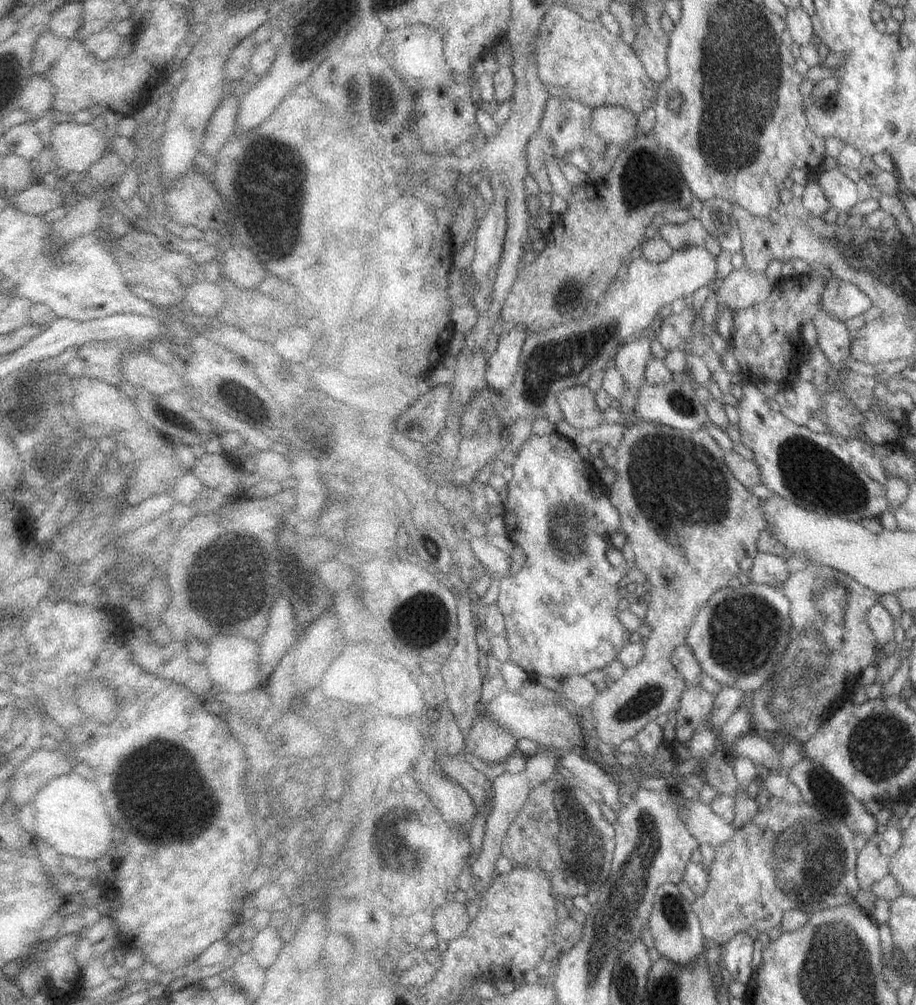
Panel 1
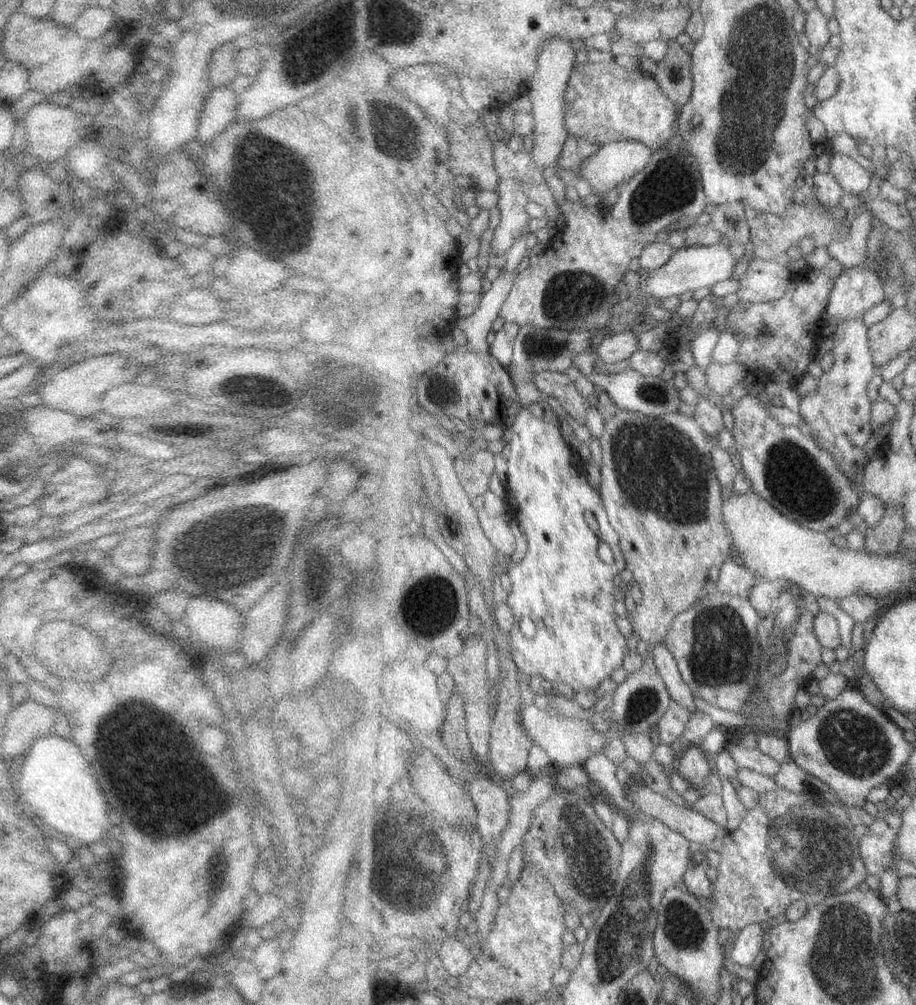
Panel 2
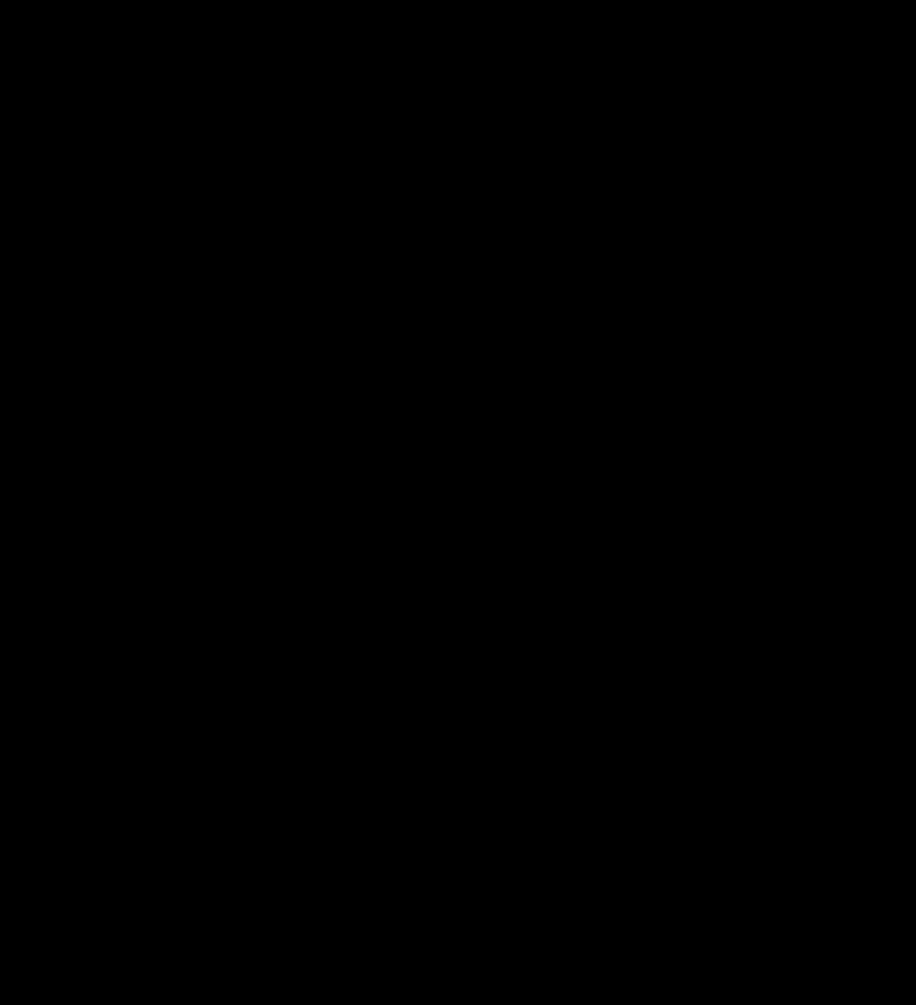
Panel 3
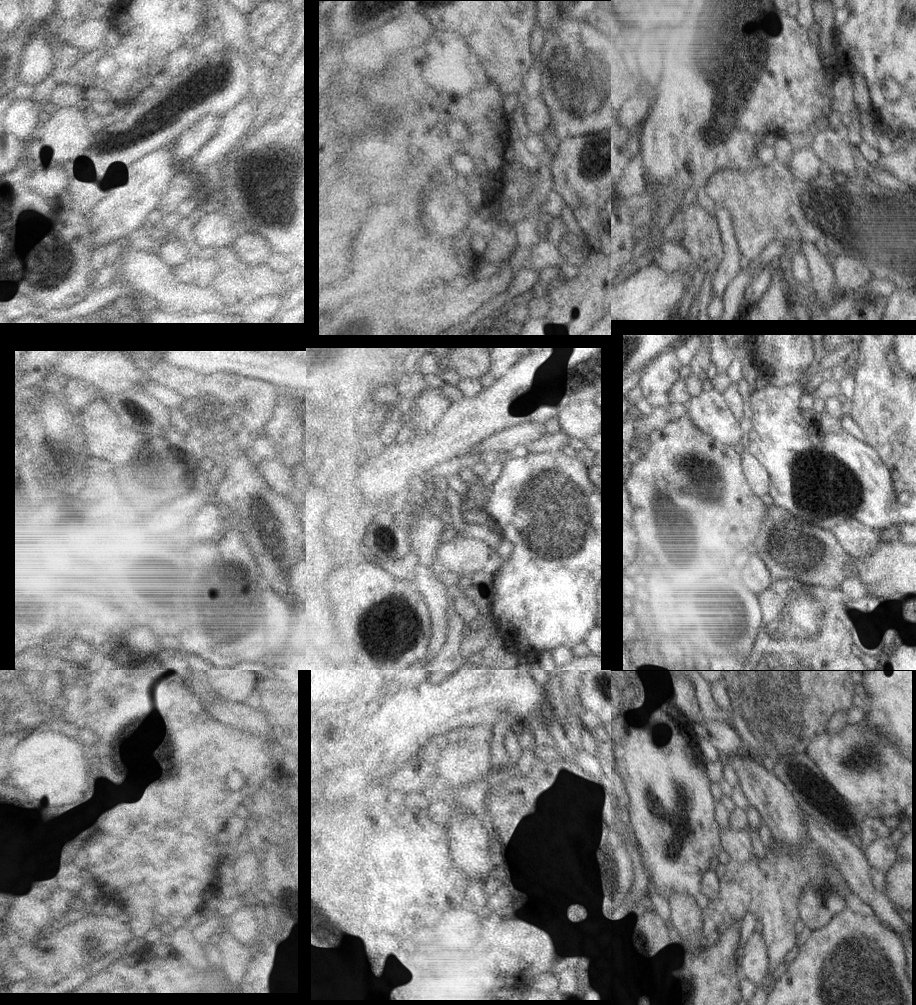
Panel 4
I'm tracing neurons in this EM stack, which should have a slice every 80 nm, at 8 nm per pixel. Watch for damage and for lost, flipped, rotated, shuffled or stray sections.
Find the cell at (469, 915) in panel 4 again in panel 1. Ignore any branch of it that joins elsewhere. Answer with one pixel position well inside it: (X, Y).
(452, 921)

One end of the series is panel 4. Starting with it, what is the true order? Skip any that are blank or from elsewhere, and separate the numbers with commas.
4, 1, 2

